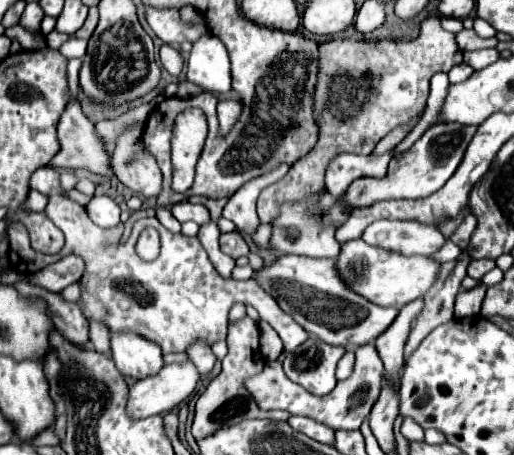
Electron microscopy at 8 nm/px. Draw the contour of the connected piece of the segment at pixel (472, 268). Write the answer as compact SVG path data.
M473 259L473 263L469 265L467 275L479 281L479 279L481 279L487 271L491 271L493 267L495 267L495 261L493 261L493 259Z

